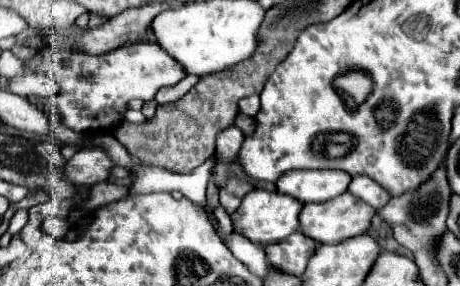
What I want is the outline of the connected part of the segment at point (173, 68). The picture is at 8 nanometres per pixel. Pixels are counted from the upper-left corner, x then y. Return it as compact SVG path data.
M135 42L101 56L49 48L41 50L35 60L27 60L27 64L33 70L45 72L61 86L61 94L53 100L55 108L61 110L63 124L79 134L87 130L113 132L115 124L123 120L129 100L153 100L159 88L175 86L187 76L183 66L163 52L157 42Z

